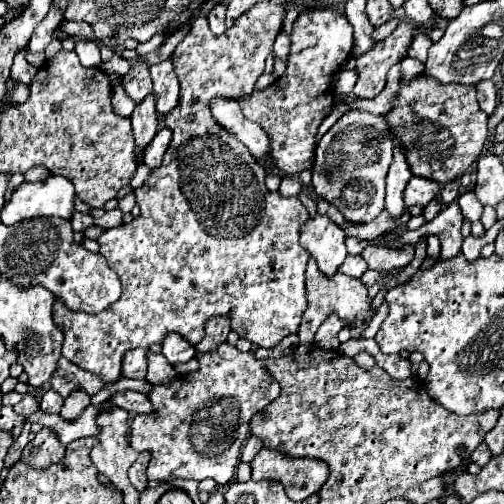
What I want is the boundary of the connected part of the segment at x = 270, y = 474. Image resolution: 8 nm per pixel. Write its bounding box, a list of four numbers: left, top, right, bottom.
[252,448,328,502]

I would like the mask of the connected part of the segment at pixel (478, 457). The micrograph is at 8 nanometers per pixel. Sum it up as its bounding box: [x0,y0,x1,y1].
[472,442,492,466]

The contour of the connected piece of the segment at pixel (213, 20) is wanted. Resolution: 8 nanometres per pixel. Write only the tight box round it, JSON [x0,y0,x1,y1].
[208,4,226,34]

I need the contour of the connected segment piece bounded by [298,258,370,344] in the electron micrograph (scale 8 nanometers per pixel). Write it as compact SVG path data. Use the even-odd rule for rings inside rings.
M314 258L308 260L308 268L306 268L306 292L308 292L308 308L304 312L304 318L302 318L302 324L300 324L300 330L298 330L300 344L312 344L314 332L334 312L340 318L346 318L350 322L350 326L364 326L366 320L368 320L368 312L370 312L368 288L358 278L346 276L342 272L336 272L332 278L322 276L322 272L318 272Z

